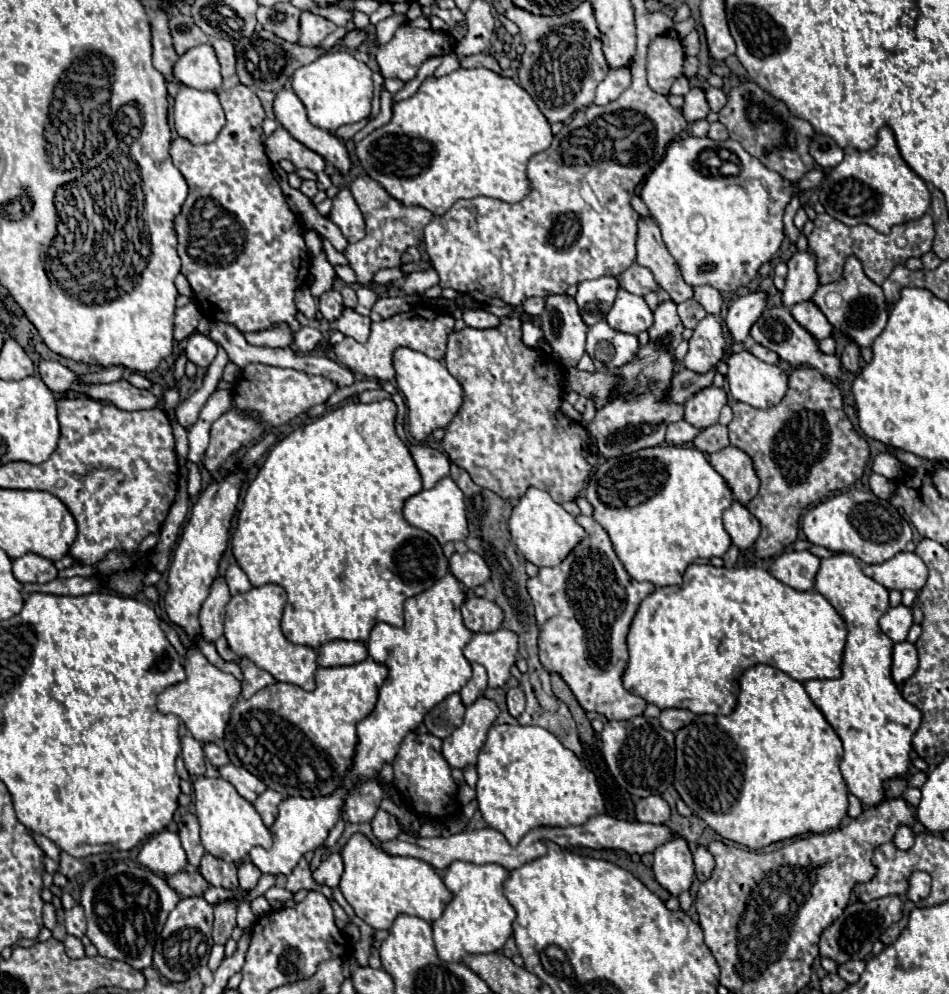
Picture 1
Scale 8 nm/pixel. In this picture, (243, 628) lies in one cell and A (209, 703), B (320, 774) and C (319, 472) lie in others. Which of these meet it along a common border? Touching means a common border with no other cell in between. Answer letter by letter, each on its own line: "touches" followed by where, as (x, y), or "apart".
A: apart
B: touches (302, 687)
C: touches (282, 615)

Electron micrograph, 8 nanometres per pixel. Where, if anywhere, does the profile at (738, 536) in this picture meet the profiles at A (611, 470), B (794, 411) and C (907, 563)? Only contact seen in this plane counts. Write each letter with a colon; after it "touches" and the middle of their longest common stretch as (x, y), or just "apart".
A: touches (723, 524)
B: touches (759, 524)
C: apart

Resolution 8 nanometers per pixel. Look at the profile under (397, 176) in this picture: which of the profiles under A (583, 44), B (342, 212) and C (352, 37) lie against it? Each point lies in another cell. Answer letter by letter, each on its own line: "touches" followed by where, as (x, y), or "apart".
A: touches (534, 101)
B: apart
C: apart

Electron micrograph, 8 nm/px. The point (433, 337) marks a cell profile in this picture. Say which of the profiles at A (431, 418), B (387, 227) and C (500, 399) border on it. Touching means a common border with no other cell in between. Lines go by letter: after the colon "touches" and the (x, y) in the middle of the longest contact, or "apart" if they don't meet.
A: touches (411, 349)
B: apart
C: touches (446, 345)

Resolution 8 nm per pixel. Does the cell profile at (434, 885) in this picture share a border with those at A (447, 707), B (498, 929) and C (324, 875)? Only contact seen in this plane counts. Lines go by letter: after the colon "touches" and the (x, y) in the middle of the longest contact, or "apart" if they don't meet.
A: apart
B: touches (449, 900)
C: touches (343, 868)

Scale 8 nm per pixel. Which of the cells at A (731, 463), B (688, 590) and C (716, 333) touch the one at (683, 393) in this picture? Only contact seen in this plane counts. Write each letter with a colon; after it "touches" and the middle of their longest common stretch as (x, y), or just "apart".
A: apart
B: apart
C: touches (696, 371)

